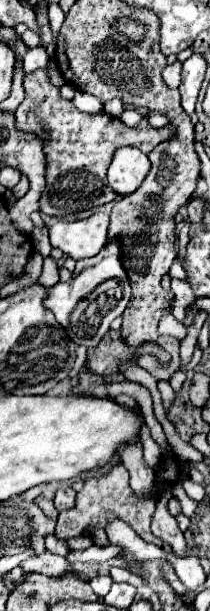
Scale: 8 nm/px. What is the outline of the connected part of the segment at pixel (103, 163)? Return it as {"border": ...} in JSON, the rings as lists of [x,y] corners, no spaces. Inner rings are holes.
{"border":[[[36,69],[24,77],[26,99],[16,109],[16,129],[26,133],[36,133],[44,141],[46,153],[46,189],[40,199],[40,211],[46,215],[70,215],[86,209],[100,207],[118,199],[116,193],[108,187],[106,171],[114,157],[114,151],[120,147],[138,147],[142,153],[150,153],[158,143],[176,137],[176,129],[172,125],[154,129],[148,123],[148,117],[136,125],[126,127],[120,119],[110,117],[108,113],[88,115],[74,107],[72,101],[60,97],[60,89],[54,87],[48,79],[46,69]],[[50,129],[48,139],[44,133]]]}

